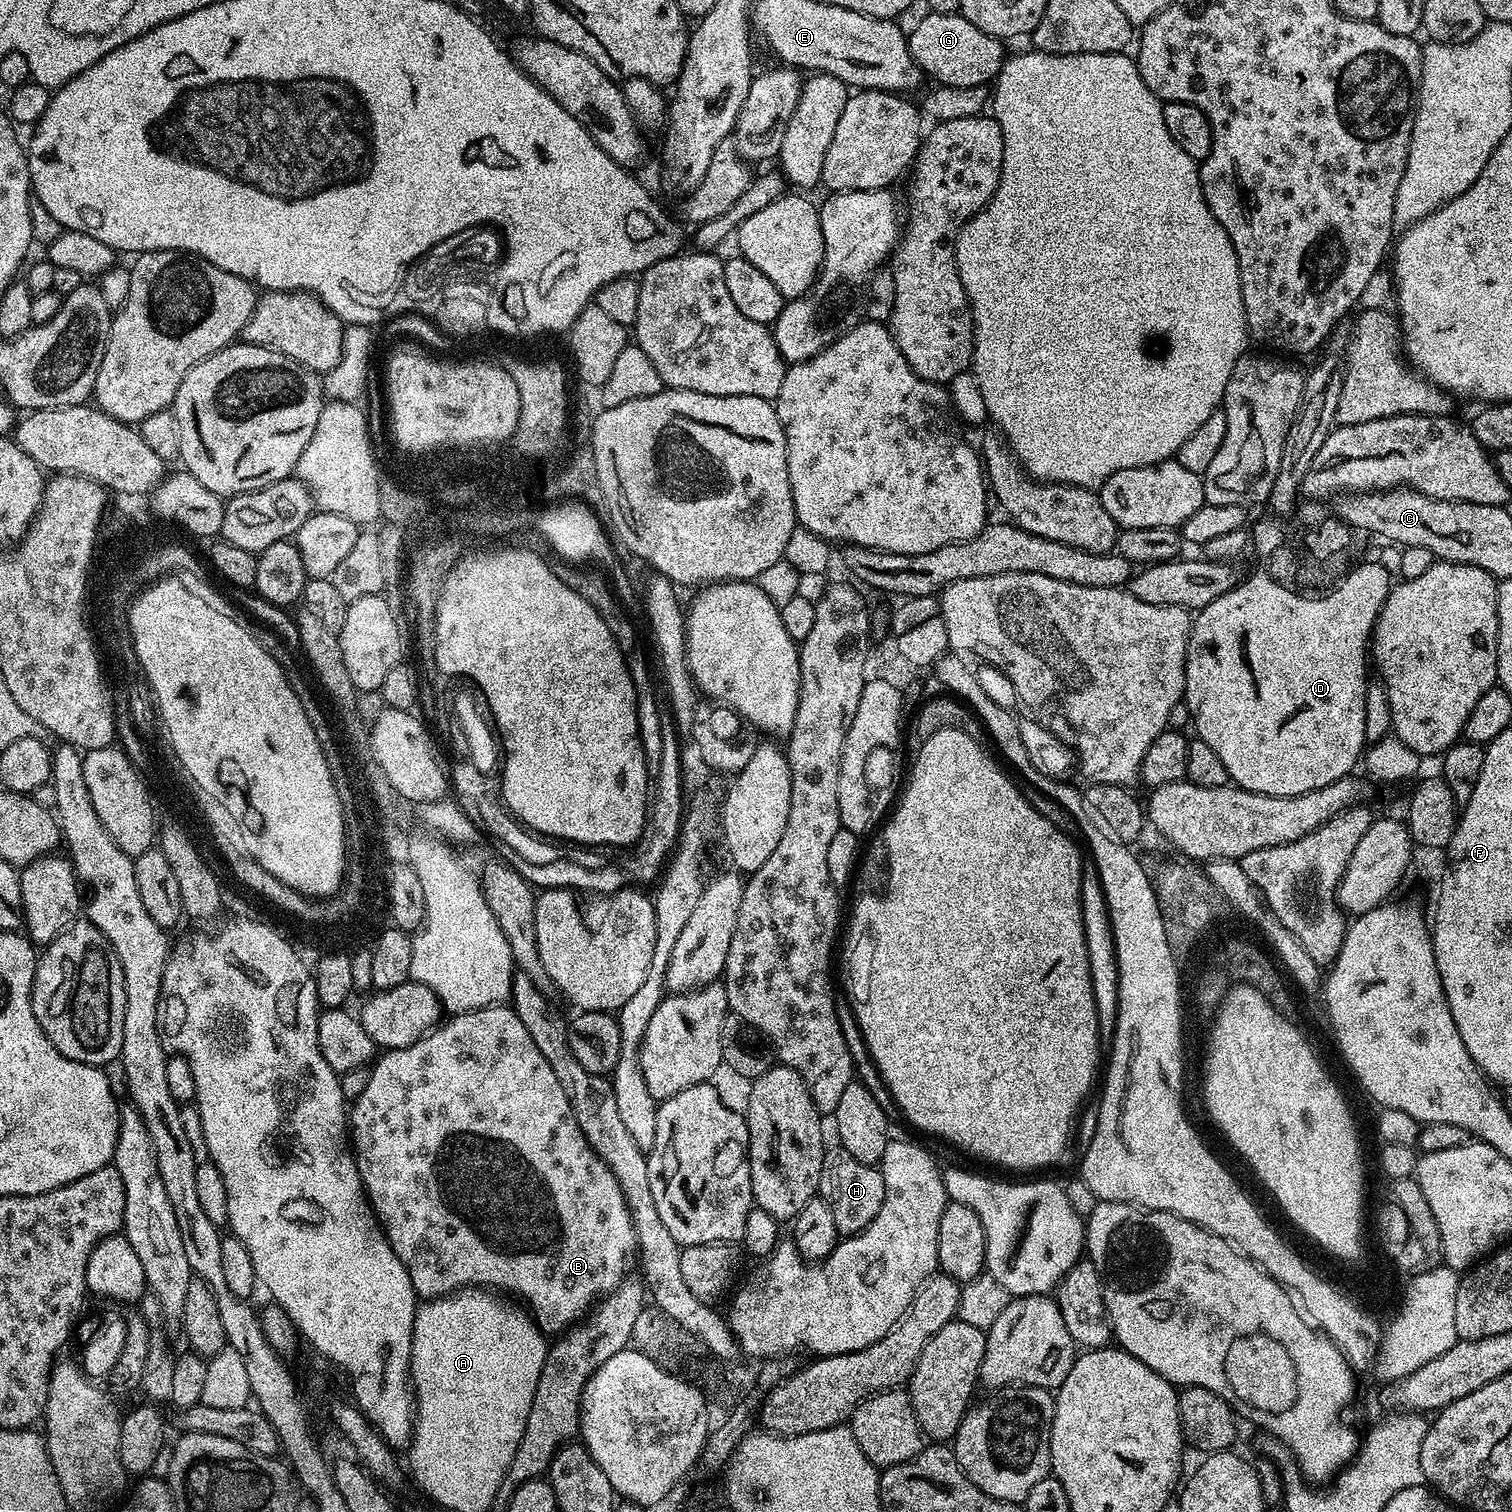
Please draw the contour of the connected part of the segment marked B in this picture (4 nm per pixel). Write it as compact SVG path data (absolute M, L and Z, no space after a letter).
M491 1004L488 1008L475 1008L472 1012L458 1012L449 1015L439 1027L425 1034L418 1042L414 1042L405 1048L387 1049L371 1065L371 1070L370 1082L366 1082L366 1090L362 1090L362 1094L358 1094L358 1098L351 1101L350 1104L350 1143L356 1158L356 1165L360 1171L360 1177L364 1183L368 1203L372 1205L372 1211L376 1213L380 1226L384 1230L384 1237L390 1242L394 1254L398 1254L402 1266L406 1266L406 1274L410 1274L410 1282L414 1286L417 1297L424 1300L435 1300L438 1296L448 1296L451 1292L459 1292L462 1288L473 1286L479 1286L485 1290L513 1292L514 1295L521 1296L525 1300L523 1303L530 1309L530 1315L536 1321L541 1332L545 1334L560 1334L577 1323L601 1296L606 1296L609 1292L613 1292L626 1279L626 1273L629 1271L629 1269L627 1270L628 1259L631 1256L633 1259L637 1255L638 1249L636 1246L636 1231L632 1225L632 1215L626 1206L626 1198L618 1186L618 1178L614 1178L614 1174L606 1166L606 1162L602 1162L602 1158L598 1158L598 1154L594 1154L594 1150L586 1142L586 1138L570 1110L570 1102L558 1082L558 1077L554 1075L554 1070L550 1070L550 1062L546 1062L546 1058L542 1058L541 1052L538 1051L538 1046L534 1046L534 1038L530 1038L530 1030L526 1030L526 1026L522 1026L522 1021L518 1019L518 1014L513 1008L504 1004Z

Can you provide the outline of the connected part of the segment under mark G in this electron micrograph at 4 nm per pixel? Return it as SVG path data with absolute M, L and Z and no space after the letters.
M928 12L924 14L924 17L913 26L912 32L910 28L907 38L910 54L916 65L919 66L921 73L925 77L933 76L936 79L933 81L937 85L945 84L955 88L978 86L979 84L987 85L989 82L995 81L996 75L1000 73L1000 68L1006 59L1005 41L1001 37L991 36L978 30L978 26L974 26L974 22L970 22L966 17L955 12Z

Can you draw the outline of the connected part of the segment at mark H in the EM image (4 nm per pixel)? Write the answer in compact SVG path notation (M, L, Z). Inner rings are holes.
M839 1146L829 1147L822 1158L822 1174L820 1175L820 1191L818 1195L830 1206L830 1215L834 1218L834 1226L841 1238L856 1236L882 1210L882 1202L886 1194L886 1182L882 1178L879 1167L874 1164L858 1162Z

